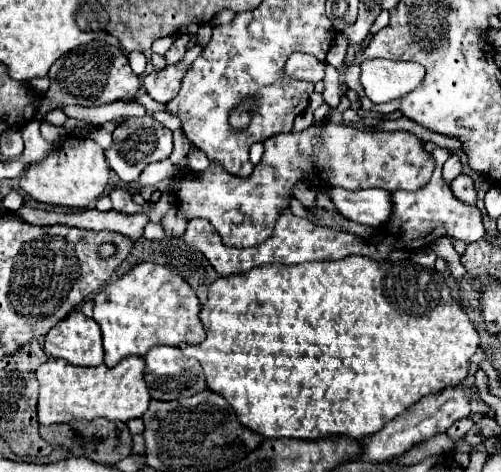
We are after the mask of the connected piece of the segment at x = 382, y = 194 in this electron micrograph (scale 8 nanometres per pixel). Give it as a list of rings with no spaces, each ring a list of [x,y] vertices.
[[[326,187],[334,209],[360,225],[380,227],[388,221],[388,213],[392,213],[390,193],[384,189],[356,189],[348,191],[342,187]]]

